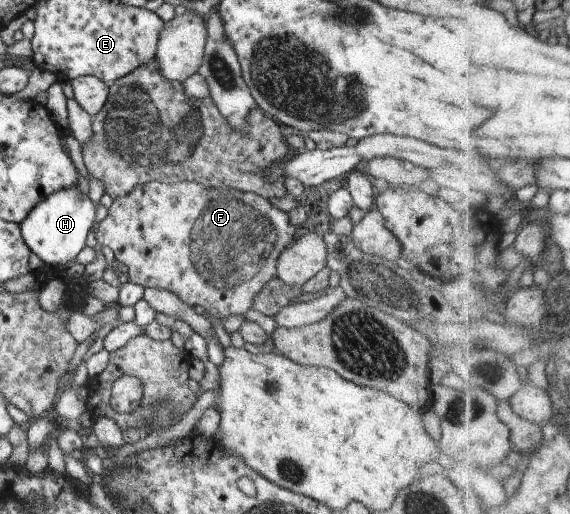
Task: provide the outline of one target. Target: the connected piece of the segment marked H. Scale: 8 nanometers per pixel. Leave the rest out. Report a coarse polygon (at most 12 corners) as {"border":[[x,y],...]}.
{"border":[[77,186],[44,197],[18,225],[29,251],[71,265],[94,225]]}

